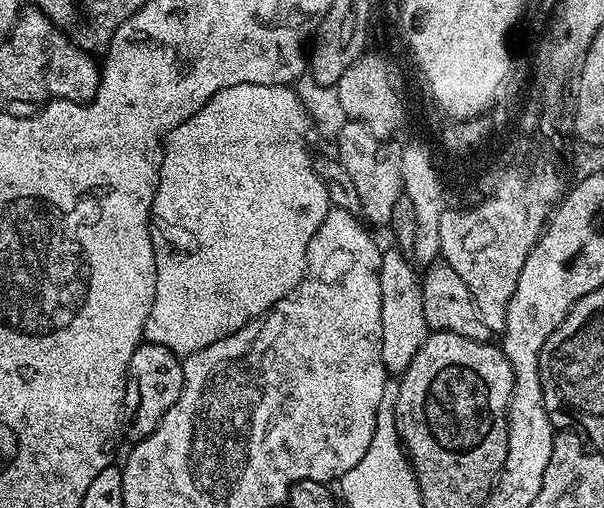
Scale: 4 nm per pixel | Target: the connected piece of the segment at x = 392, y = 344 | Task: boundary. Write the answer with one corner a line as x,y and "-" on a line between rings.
397,248
383,249
380,260
380,324
382,343
380,356
387,375
401,376
412,364
412,356
420,352
427,334
431,333
424,320
422,284
415,263

